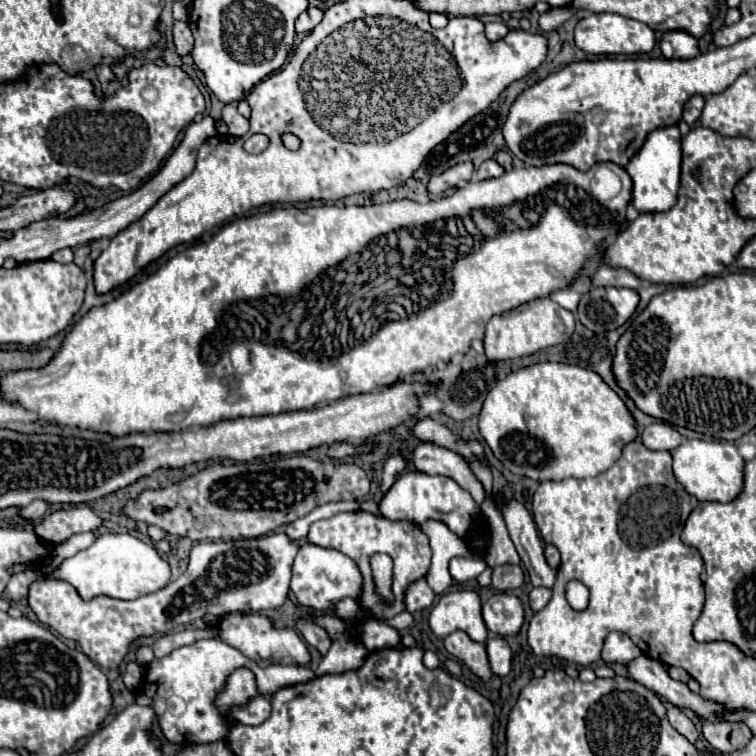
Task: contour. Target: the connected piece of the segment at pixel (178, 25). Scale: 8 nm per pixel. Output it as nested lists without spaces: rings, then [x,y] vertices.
[[[174,22],[174,26],[172,26],[172,38],[174,38],[176,52],[180,56],[190,54],[192,44],[194,44],[194,38],[192,38],[192,32],[190,32],[190,28],[188,28],[186,22]]]

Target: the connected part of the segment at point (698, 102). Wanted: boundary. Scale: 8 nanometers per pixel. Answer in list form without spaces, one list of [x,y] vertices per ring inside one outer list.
[[[694,96],[686,102],[684,106],[684,114],[682,114],[682,120],[688,124],[688,126],[694,126],[702,114],[702,108],[704,108],[704,98],[702,96]]]

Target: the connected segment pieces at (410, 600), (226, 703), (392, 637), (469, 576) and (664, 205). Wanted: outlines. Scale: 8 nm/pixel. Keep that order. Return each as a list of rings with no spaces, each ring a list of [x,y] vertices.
[[[418,578],[404,592],[406,610],[408,612],[418,612],[422,608],[429,608],[432,606],[435,596],[435,593],[428,586],[426,578]]]
[[[242,668],[230,674],[224,692],[218,696],[218,706],[222,712],[226,712],[234,704],[246,704],[254,694],[256,694],[254,674]]]
[[[366,620],[364,636],[360,640],[364,642],[364,646],[370,652],[374,652],[374,650],[382,650],[382,648],[394,648],[400,642],[400,636],[398,636],[398,630],[390,628],[384,622]]]
[[[452,558],[450,560],[450,576],[456,582],[474,580],[484,570],[486,570],[486,562],[482,562],[482,560],[470,560],[470,558]]]
[[[668,126],[666,130],[654,130],[646,138],[642,150],[630,160],[626,172],[634,182],[632,204],[638,212],[664,212],[676,202],[678,182],[680,182],[680,130],[678,126]]]

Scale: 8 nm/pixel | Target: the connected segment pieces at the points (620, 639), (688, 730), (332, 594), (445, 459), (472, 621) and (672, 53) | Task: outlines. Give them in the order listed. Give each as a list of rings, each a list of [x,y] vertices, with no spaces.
[[[610,632],[606,636],[604,642],[604,650],[602,650],[602,660],[604,662],[614,662],[614,664],[626,664],[630,658],[640,656],[638,646],[634,646],[634,642],[622,634],[622,632]]]
[[[668,706],[668,720],[670,720],[670,724],[672,724],[688,742],[696,744],[696,740],[698,740],[698,730],[696,730],[694,722],[692,722],[680,708]]]
[[[304,544],[292,566],[292,592],[300,606],[314,612],[334,612],[338,602],[344,598],[360,600],[362,594],[362,574],[352,558],[338,550],[320,548],[314,544]]]
[[[418,444],[412,450],[410,460],[418,472],[444,474],[454,478],[462,488],[466,488],[474,496],[478,504],[482,504],[482,500],[486,498],[482,484],[476,480],[470,466],[462,462],[462,458],[458,458],[458,454],[434,444]]]
[[[448,592],[432,608],[428,618],[430,630],[444,640],[448,634],[462,630],[474,642],[486,642],[486,626],[480,614],[480,598],[476,592]]]
[[[666,32],[660,40],[664,58],[690,60],[698,56],[698,40],[686,32]]]

